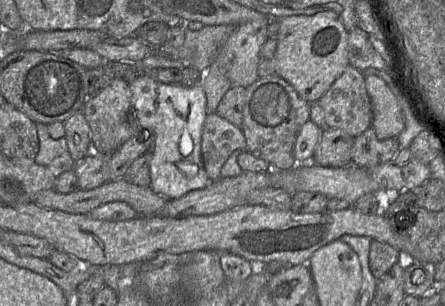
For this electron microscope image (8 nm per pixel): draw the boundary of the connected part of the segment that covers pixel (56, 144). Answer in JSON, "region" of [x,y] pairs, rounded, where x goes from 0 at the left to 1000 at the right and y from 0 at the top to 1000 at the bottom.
{"region":[[[81,402],[81,422],[88,484],[79,529],[115,552],[130,575],[148,559],[164,556],[169,529],[155,503],[148,454],[115,451],[103,405]]]}

